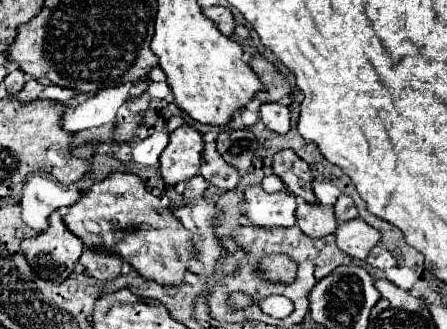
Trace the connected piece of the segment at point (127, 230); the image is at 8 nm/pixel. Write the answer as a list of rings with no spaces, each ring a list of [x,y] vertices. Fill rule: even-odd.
[[[113,172],[103,182],[83,190],[79,202],[67,208],[63,214],[65,226],[83,240],[89,250],[107,250],[129,262],[143,278],[159,284],[177,286],[187,272],[187,260],[193,258],[189,250],[193,246],[193,232],[173,218],[169,208],[161,206],[161,200],[145,190],[145,184],[135,174]]]

